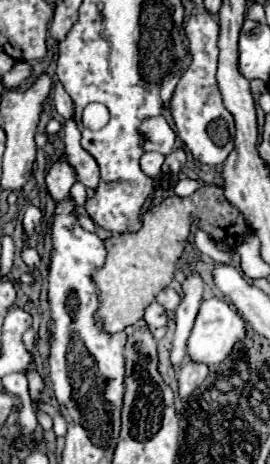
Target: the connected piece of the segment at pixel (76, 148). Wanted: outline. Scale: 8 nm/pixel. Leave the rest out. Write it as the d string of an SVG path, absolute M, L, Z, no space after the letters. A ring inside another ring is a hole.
M68 120L64 124L64 154L68 164L74 168L76 178L86 186L86 188L96 188L98 180L100 180L100 170L96 160L92 160L92 156L88 152L84 152L84 148L80 148L80 130L76 128L74 120Z

